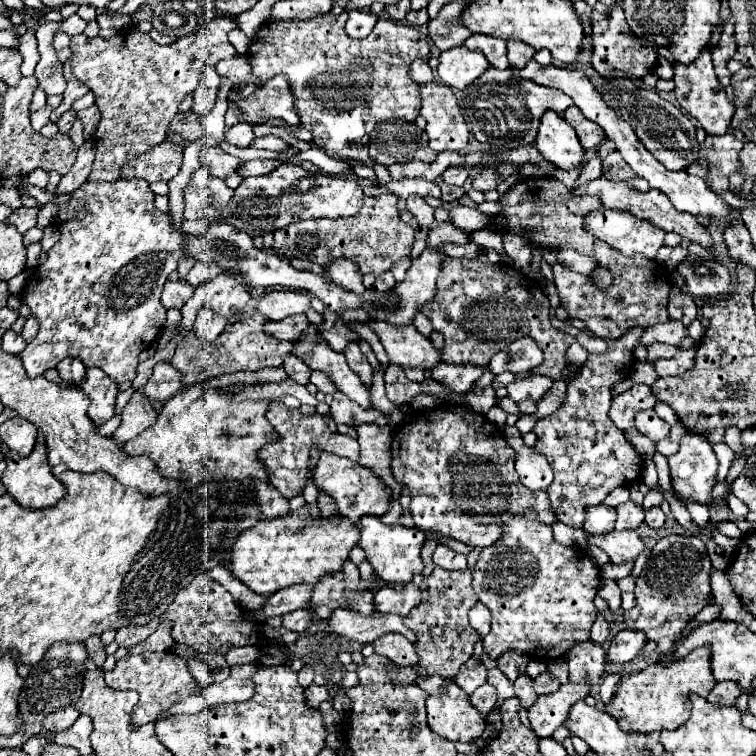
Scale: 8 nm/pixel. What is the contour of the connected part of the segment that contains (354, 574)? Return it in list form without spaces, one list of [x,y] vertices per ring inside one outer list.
[[[344,563],[342,571],[324,575],[320,583],[314,583],[312,591],[312,609],[320,619],[328,619],[330,613],[338,607],[356,609],[364,615],[374,611],[374,593],[360,591],[360,575],[354,563]]]

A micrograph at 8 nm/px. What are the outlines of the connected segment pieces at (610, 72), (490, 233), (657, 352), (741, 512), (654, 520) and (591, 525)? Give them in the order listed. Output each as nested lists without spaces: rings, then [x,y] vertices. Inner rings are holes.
[[[602,3],[594,5],[592,11],[592,65],[604,79],[614,77],[644,77],[656,63],[658,55],[654,49],[646,47],[644,43],[636,41],[630,33],[630,27],[626,23],[624,11],[620,5],[606,7]]]
[[[496,229],[476,231],[470,239],[472,239],[474,243],[478,243],[478,245],[484,245],[486,249],[494,249],[496,253],[500,253],[500,259],[502,259],[502,261],[508,257],[506,251],[504,251],[504,245],[502,245],[502,235],[500,235],[500,231],[496,231]]]
[[[652,343],[652,347],[648,347],[648,361],[654,361],[658,357],[674,357],[676,353],[680,353],[678,345],[668,345],[668,343]]]
[[[732,493],[727,496],[727,504],[736,516],[746,516],[749,512],[748,506]]]
[[[650,507],[650,509],[646,509],[646,525],[648,525],[648,527],[660,529],[660,527],[664,525],[664,521],[666,521],[666,515],[664,515],[664,511],[662,511],[660,507]]]
[[[608,505],[586,507],[584,531],[586,531],[588,535],[610,533],[610,531],[614,529],[614,521],[616,521],[616,511],[614,511],[614,507],[608,507]]]

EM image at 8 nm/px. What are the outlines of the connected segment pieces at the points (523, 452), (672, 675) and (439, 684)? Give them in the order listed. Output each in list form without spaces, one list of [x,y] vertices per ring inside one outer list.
[[[504,427],[504,437],[510,447],[516,449],[518,459],[516,459],[516,471],[520,475],[520,483],[532,491],[536,489],[546,489],[552,483],[552,467],[546,461],[544,455],[536,453],[534,449],[526,447],[522,441],[522,435],[516,427]]]
[[[704,645],[704,647],[696,647],[694,651],[690,651],[684,659],[672,661],[668,665],[650,665],[636,675],[624,677],[616,689],[614,701],[606,705],[606,711],[614,719],[618,719],[624,731],[650,733],[650,731],[660,731],[660,729],[676,729],[682,723],[686,723],[690,717],[688,695],[698,693],[706,697],[716,685],[710,659],[712,659],[712,649]]]
[[[438,675],[432,677],[418,677],[416,681],[430,697],[426,699],[426,711],[428,711],[428,725],[434,733],[438,733],[444,739],[450,741],[472,741],[482,737],[484,729],[486,729],[486,721],[480,715],[480,711],[476,711],[476,707],[472,707],[470,703],[470,695],[466,695],[452,679],[442,679]]]

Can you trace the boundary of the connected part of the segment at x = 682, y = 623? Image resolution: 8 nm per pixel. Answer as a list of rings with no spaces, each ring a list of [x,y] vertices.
[[[668,535],[662,537],[648,561],[646,567],[642,571],[642,575],[636,579],[636,607],[624,611],[624,623],[628,629],[636,629],[636,631],[644,631],[644,635],[648,637],[648,641],[654,641],[660,653],[670,653],[676,645],[676,641],[680,639],[684,627],[688,625],[688,621],[706,607],[706,597],[710,595],[710,571],[712,571],[712,563],[710,563],[710,555],[706,551],[704,541],[698,535]]]

